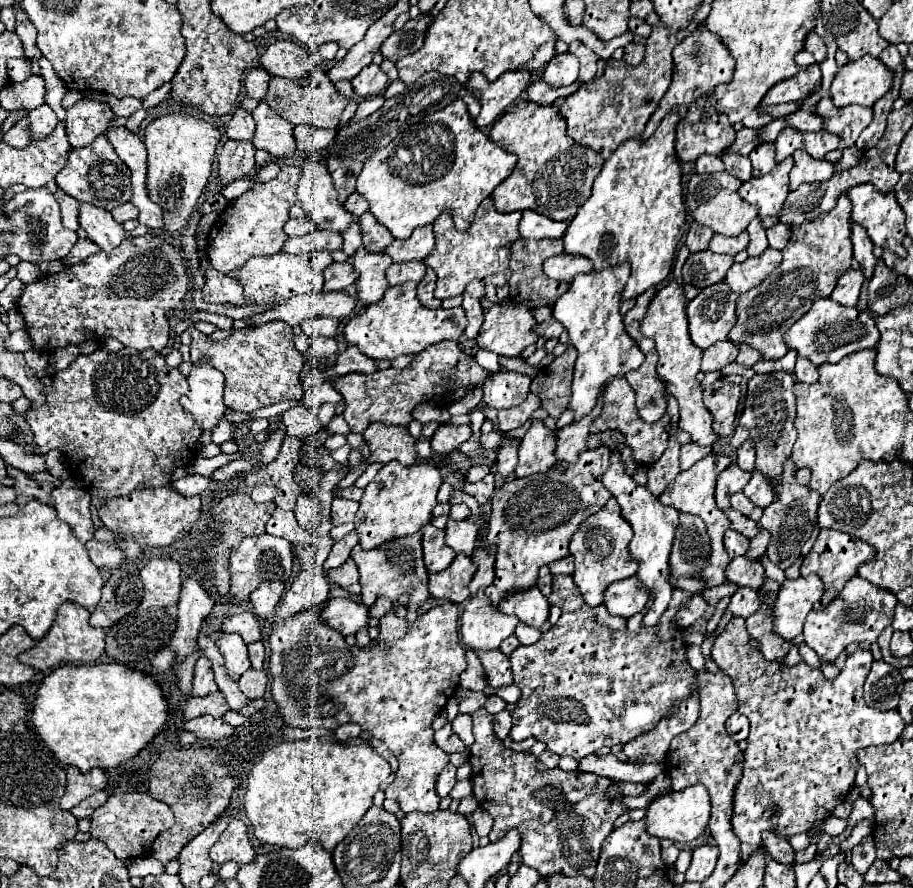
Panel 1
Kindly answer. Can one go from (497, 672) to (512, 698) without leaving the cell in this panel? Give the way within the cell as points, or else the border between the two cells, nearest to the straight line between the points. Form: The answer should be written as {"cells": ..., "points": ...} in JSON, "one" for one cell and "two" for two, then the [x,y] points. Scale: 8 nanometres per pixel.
{"cells":"two","points":[[488,686],[490,688],[496,689],[508,687],[510,684],[513,683]]}

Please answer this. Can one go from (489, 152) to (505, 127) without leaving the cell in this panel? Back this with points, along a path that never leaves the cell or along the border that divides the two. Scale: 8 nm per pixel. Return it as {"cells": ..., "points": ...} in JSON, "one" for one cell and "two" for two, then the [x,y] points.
{"cells":"two","points":[[489,136],[492,142],[495,142],[500,148],[517,156],[517,164],[514,171],[494,188],[491,197]]}

